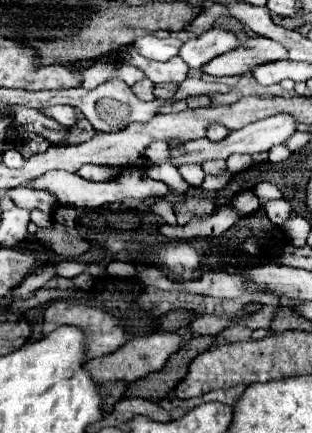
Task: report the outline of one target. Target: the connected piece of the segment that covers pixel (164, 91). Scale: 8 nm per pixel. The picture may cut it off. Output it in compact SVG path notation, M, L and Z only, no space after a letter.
M169 83L153 85L153 95L155 95L155 99L167 101L167 99L171 99L171 97L175 95L175 91L177 91L177 87L175 87L175 85L169 85Z

